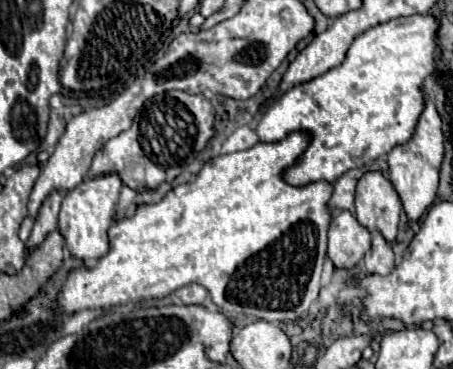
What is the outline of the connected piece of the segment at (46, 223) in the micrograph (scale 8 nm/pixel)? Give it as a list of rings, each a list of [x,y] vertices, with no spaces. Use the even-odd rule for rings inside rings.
[[[59,191],[51,193],[51,195],[47,197],[47,201],[43,203],[43,207],[41,207],[41,211],[39,211],[39,215],[37,215],[37,221],[35,221],[35,227],[33,227],[33,231],[31,231],[31,237],[29,237],[27,243],[25,243],[25,253],[29,253],[29,251],[33,251],[35,247],[39,247],[39,245],[45,241],[45,237],[47,237],[51,231],[57,229],[57,213],[59,213],[61,199],[63,199],[63,195],[61,195]]]

